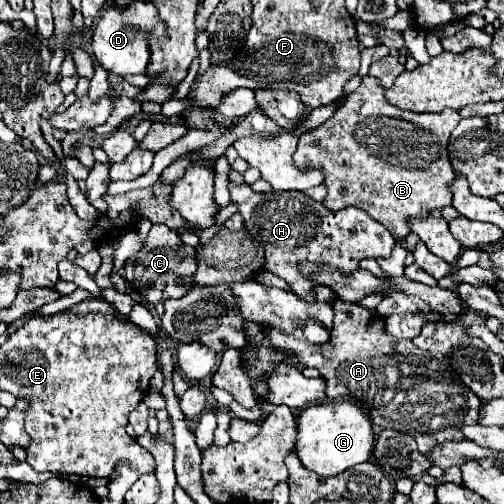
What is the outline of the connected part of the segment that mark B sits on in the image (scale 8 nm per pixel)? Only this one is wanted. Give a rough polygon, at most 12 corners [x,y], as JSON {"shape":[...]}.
{"shape":[[366,75],[300,135],[332,211],[400,239],[452,205],[458,111],[412,113]]}

